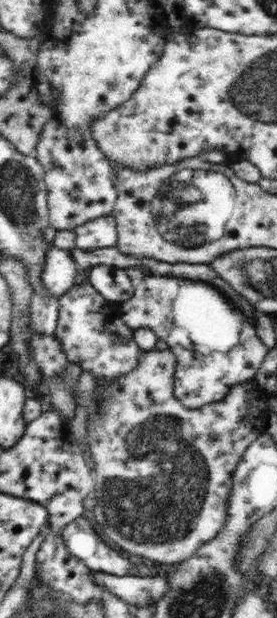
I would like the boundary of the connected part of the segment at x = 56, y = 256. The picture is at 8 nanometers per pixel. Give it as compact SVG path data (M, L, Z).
M53 245L48 248L43 272L43 283L50 296L58 300L74 285L79 269L69 250L61 250Z

